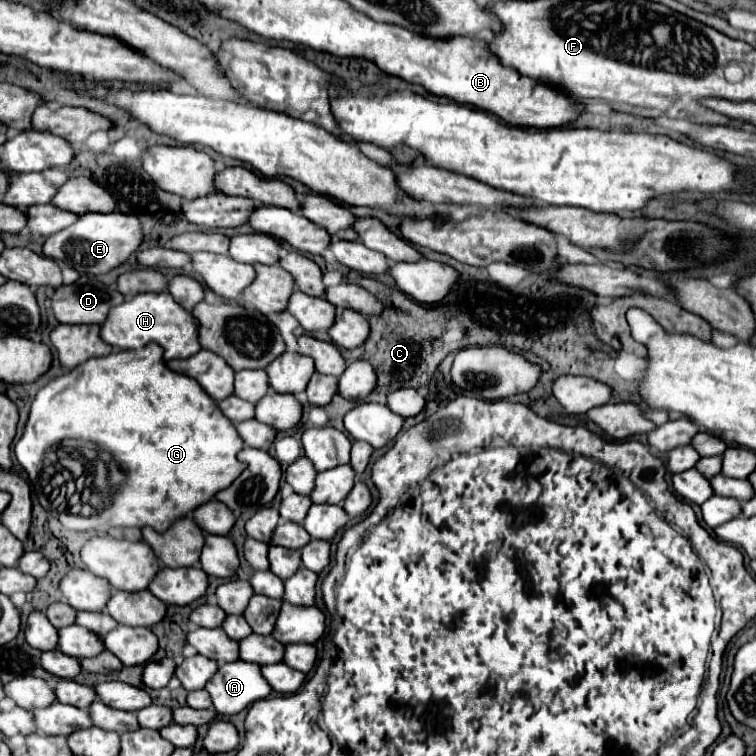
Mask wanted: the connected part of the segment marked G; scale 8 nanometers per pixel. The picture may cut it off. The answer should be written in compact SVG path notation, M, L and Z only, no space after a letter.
M156 343L146 345L142 351L118 351L108 357L94 357L74 371L50 381L42 387L32 401L32 411L24 429L24 435L14 447L18 463L28 473L30 485L34 487L38 501L44 509L54 513L58 511L58 503L54 501L54 491L62 485L62 477L58 475L60 467L54 463L54 449L64 439L84 439L96 443L98 449L108 451L122 469L126 469L126 480L118 485L113 495L110 509L102 513L102 517L66 517L58 513L58 521L70 521L74 531L96 531L100 527L152 527L158 533L164 533L174 521L186 517L200 505L214 499L214 495L226 487L246 469L246 463L238 461L238 453L244 449L244 441L238 435L234 423L222 415L218 403L190 377L178 375L164 363L164 349Z

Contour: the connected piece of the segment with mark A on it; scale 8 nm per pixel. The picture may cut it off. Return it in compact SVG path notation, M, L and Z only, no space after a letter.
M234 661L220 665L218 673L206 683L206 691L220 715L234 715L254 701L266 699L272 687L264 681L260 665Z

